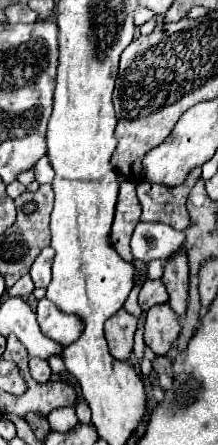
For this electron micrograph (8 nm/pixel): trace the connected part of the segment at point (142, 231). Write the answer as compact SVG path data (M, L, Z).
M138 221L134 233L132 233L132 255L140 261L152 261L152 259L168 259L174 255L184 243L184 233L172 229L166 223L152 223L152 221Z

